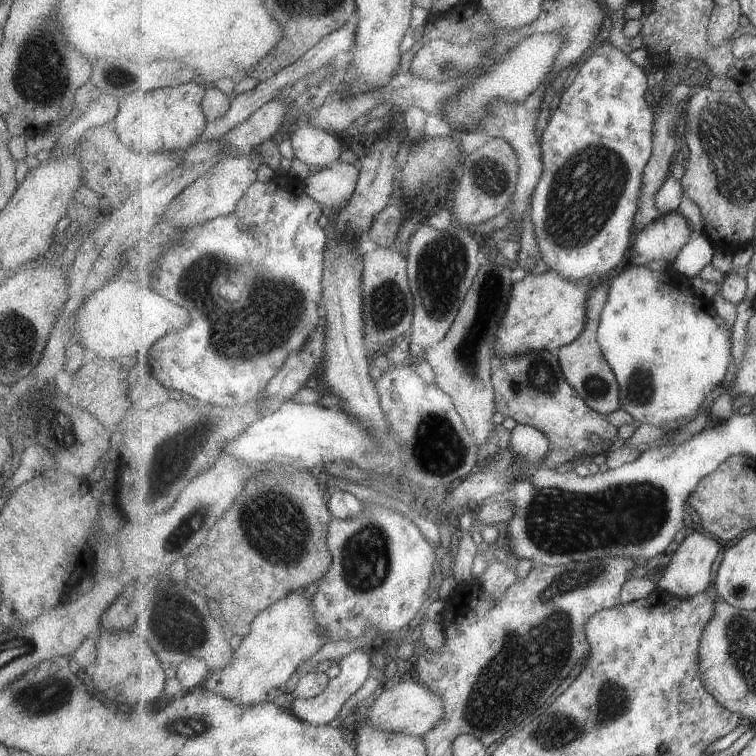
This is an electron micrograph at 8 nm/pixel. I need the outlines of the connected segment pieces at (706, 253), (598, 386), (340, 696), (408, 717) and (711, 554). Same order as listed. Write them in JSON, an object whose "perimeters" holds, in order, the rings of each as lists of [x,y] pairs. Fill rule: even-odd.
{"perimeters":[[[[702,233],[685,244],[679,257],[670,265],[670,268],[691,279],[693,276],[698,276],[705,266],[713,263],[715,253],[716,250],[713,248],[711,240],[705,233]]],[[[604,278],[594,281],[593,292],[591,292],[591,298],[589,298],[589,320],[585,330],[583,330],[580,338],[559,350],[560,364],[569,384],[589,404],[589,408],[593,408],[595,412],[605,416],[623,408],[620,383],[617,381],[616,374],[609,362],[605,359],[598,341],[598,331],[600,330],[603,310],[607,306],[609,290],[611,290],[611,281]]],[[[368,647],[358,649],[353,651],[350,655],[343,657],[342,660],[338,663],[340,668],[340,674],[332,678],[329,682],[329,686],[325,688],[325,691],[322,694],[319,694],[316,698],[313,699],[303,699],[300,697],[293,697],[292,700],[292,713],[301,720],[305,722],[310,722],[315,726],[325,726],[331,724],[341,708],[347,704],[347,700],[367,682],[367,678],[370,677],[371,670],[374,666],[374,659],[370,653]]],[[[417,680],[397,681],[388,690],[379,691],[376,700],[368,707],[367,713],[371,724],[379,730],[399,732],[425,738],[426,734],[435,728],[445,716],[445,700],[431,688],[425,687]]],[[[693,528],[691,531],[685,532],[679,538],[678,547],[667,564],[661,579],[657,582],[658,589],[677,596],[679,600],[687,600],[687,598],[693,598],[693,596],[705,592],[713,580],[711,568],[713,568],[715,560],[719,558],[722,545],[717,538],[702,529]]]]}

